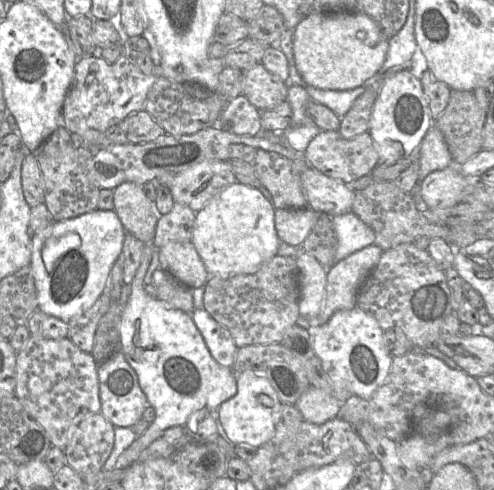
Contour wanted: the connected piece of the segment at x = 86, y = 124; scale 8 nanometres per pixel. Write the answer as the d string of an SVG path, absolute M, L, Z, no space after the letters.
M84 55L79 58L72 84L66 94L62 109L62 126L72 134L83 133L86 130L105 131L118 124L132 113L144 109L147 95L153 86L158 73L146 75L128 57L122 55L114 62L107 62L94 55Z

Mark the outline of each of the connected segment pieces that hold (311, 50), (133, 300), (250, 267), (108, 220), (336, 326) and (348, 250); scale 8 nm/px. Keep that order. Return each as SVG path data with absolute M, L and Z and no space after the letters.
M354 12L313 13L294 28L293 53L303 80L318 89L351 90L363 85L382 67L389 39L369 16Z
M154 239L145 243L140 266L131 282L131 293L127 304L123 308L120 320L120 351L126 361L135 370L139 385L144 392L148 403L155 410L155 419L149 428L141 436L138 436L132 445L118 458L115 468L127 469L138 461L140 453L160 438L164 431L172 426L183 426L190 416L201 409L213 411L228 399L235 396L238 390L237 374L232 368L219 365L212 357L200 331L196 327L191 314L172 307L166 302L151 297L145 292L144 276L150 265L153 251L155 251Z
M235 182L196 212L192 243L210 275L255 273L277 255L280 239L275 229L275 208L259 189Z
M93 210L74 218L54 221L31 238L31 262L37 289L38 309L64 321L83 313L104 292L114 263L122 253L126 230L114 210Z
M358 306L339 310L323 325L308 329L313 350L335 386L342 386L362 399L369 399L386 380L393 357L386 349L378 321Z
M348 211L334 216L332 222L338 242L334 256L335 262L374 244L374 231L353 212Z

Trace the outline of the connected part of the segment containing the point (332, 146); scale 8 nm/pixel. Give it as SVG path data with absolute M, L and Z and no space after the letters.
M321 130L308 144L304 151L304 157L311 167L344 184L370 175L379 163L378 152L369 131L351 139L345 139L338 130Z

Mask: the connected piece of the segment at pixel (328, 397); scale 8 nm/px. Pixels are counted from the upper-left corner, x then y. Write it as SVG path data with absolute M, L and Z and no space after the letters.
M310 386L298 398L295 407L304 421L323 424L338 416L341 403L327 391Z

